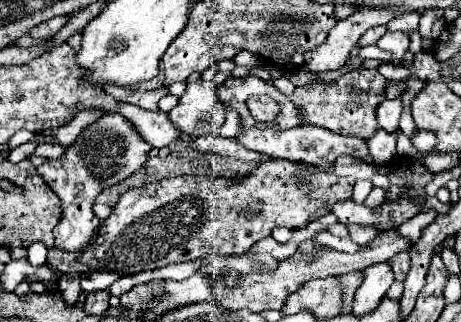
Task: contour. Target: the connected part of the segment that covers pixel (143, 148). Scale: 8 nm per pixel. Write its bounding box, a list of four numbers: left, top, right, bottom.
[37,114,151,252]

